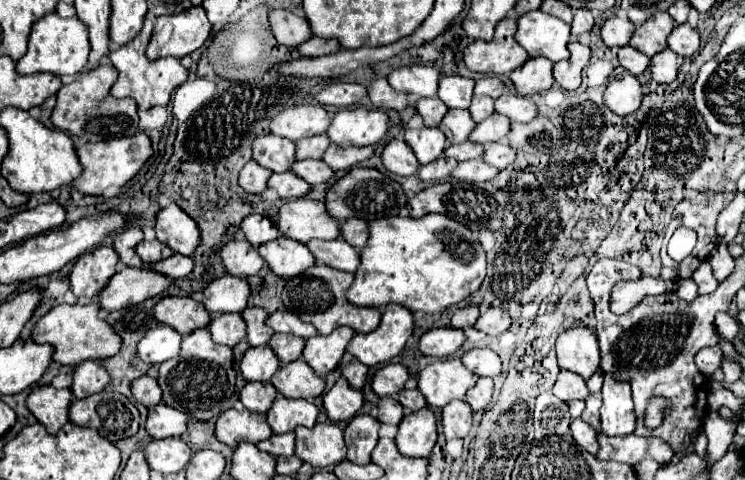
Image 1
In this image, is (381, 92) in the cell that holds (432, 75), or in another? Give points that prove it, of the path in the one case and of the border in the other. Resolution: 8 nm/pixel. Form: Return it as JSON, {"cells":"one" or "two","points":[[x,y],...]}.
{"cells":"two","points":[[385,74],[387,81],[389,82],[389,85],[393,87],[395,91],[406,93],[407,95],[410,95],[412,99]]}

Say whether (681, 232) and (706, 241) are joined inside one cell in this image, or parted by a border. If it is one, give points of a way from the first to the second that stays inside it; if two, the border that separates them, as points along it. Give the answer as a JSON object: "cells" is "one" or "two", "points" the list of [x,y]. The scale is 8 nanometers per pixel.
{"cells":"two","points":[[681,262],[695,249],[697,233],[692,229],[679,227],[670,238],[667,248]]}

